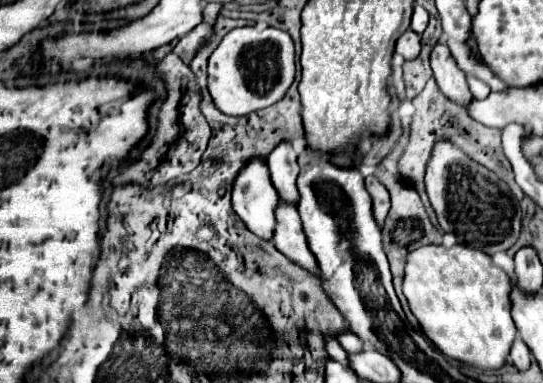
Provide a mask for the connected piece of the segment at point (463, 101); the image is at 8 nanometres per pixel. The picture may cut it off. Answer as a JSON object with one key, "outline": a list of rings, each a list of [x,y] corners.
{"outline":[[[439,40],[431,52],[431,68],[433,68],[433,78],[437,80],[441,92],[449,100],[453,100],[461,106],[467,106],[473,100],[467,80],[465,80],[465,74],[455,64],[455,60],[443,40]]]}

